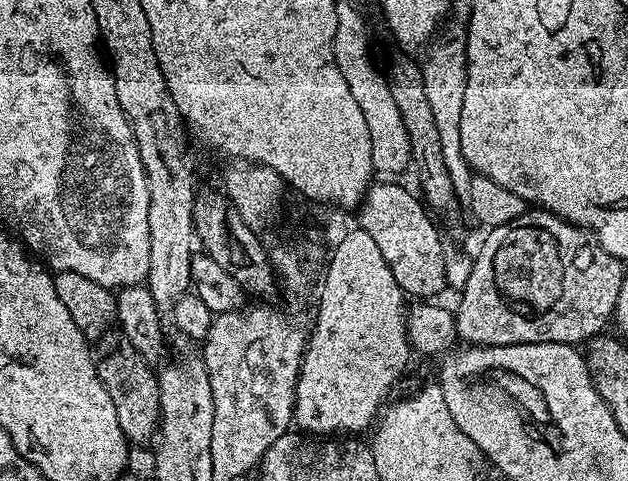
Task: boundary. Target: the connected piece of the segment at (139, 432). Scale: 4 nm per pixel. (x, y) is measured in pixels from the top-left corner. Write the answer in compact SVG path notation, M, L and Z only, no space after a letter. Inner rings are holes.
M121 343L103 361L97 362L98 374L104 383L104 391L112 395L116 406L116 419L120 419L120 431L131 446L146 445L155 440L160 420L160 387L158 373L151 362L145 361L128 343Z

